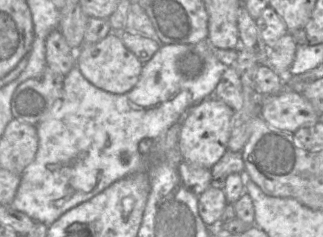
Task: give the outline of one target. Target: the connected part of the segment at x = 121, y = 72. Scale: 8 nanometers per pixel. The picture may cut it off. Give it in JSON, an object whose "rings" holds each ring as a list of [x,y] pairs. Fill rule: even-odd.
{"rings":[[[111,32],[94,44],[76,50],[76,67],[95,87],[113,94],[124,94],[138,82],[143,64],[121,41],[120,33]]]}

